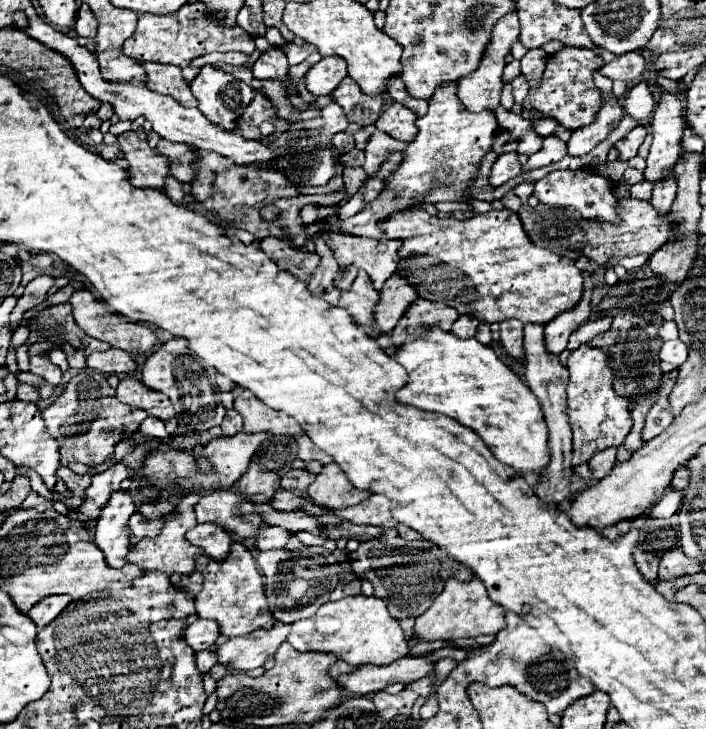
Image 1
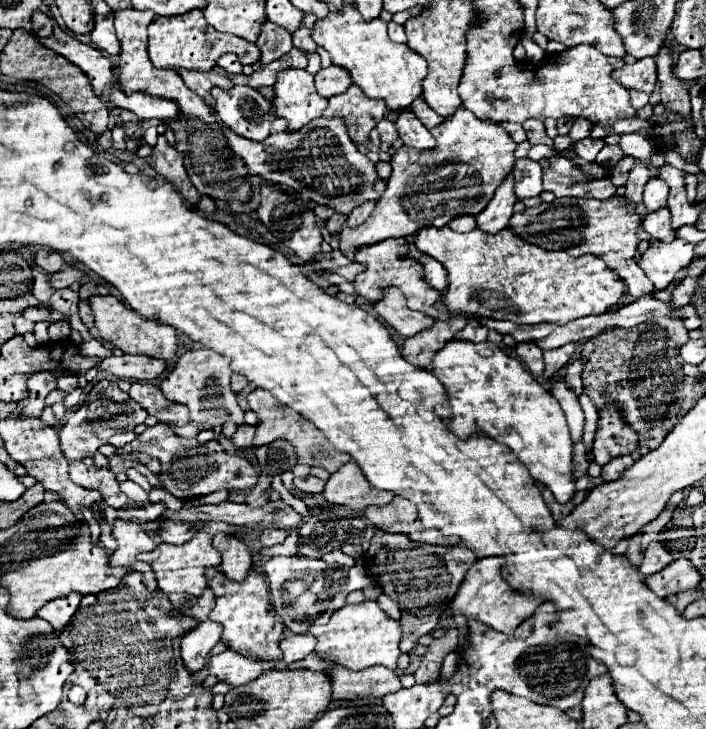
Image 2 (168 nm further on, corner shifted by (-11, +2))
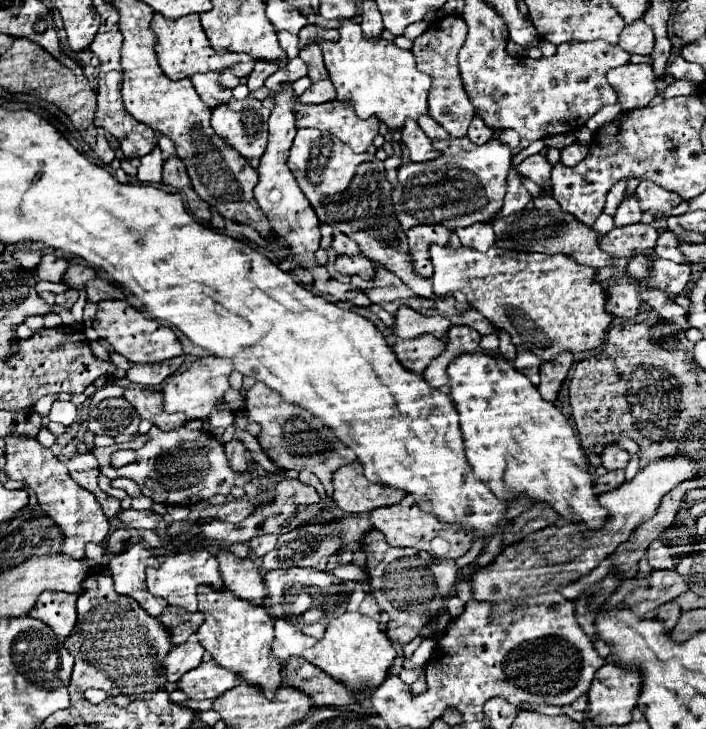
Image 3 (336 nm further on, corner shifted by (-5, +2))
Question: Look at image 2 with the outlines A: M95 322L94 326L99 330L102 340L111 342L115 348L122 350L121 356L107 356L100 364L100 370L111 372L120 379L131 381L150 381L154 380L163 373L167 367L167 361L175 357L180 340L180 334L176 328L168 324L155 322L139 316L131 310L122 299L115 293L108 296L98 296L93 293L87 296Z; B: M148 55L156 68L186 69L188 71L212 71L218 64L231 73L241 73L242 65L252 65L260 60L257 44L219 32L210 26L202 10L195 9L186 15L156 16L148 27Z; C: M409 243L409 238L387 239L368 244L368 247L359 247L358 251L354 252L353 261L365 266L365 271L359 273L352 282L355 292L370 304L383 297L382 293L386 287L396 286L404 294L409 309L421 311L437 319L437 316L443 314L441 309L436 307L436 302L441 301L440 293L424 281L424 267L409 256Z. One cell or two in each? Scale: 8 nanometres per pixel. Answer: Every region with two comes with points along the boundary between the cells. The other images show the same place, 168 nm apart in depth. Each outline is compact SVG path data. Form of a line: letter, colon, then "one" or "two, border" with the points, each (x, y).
A: two, border (124, 353), (145, 354), (150, 357), (160, 358), (166, 362)
B: two, border (217, 63), (217, 60), (222, 55), (226, 52), (231, 52), (237, 57), (241, 65)
C: one

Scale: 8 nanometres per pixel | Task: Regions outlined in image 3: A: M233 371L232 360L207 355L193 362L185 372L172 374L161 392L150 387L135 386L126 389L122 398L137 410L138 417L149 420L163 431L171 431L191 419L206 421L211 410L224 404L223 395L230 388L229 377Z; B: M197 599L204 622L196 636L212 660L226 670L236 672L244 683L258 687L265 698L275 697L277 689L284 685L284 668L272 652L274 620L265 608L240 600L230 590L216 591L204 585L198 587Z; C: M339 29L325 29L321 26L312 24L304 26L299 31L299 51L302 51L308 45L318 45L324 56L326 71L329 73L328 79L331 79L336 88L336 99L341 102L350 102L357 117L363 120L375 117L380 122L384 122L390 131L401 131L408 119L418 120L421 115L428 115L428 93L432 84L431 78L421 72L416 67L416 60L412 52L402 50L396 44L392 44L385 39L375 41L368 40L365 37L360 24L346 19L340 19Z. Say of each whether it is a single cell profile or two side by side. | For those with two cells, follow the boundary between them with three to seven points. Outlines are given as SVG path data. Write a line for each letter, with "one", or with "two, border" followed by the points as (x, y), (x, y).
A: two, border (162, 391), (163, 408), (167, 412), (184, 413), (188, 419)
B: one
C: two, border (338, 29), (339, 35), (336, 40), (323, 40), (318, 45)

